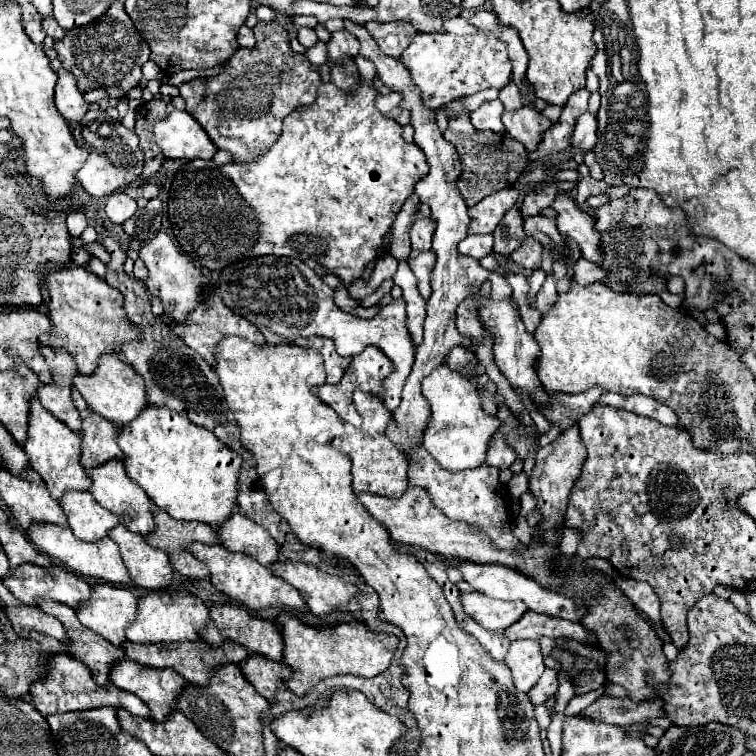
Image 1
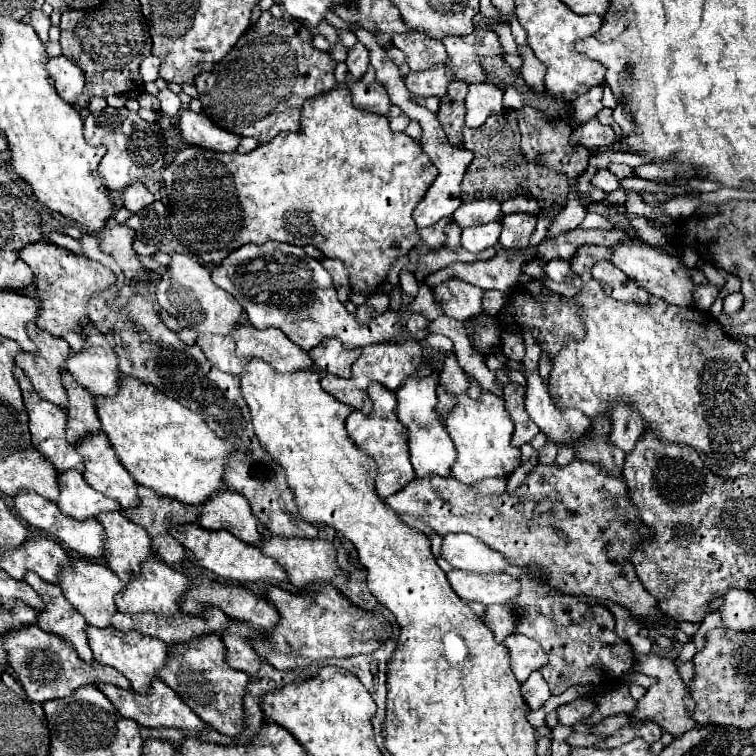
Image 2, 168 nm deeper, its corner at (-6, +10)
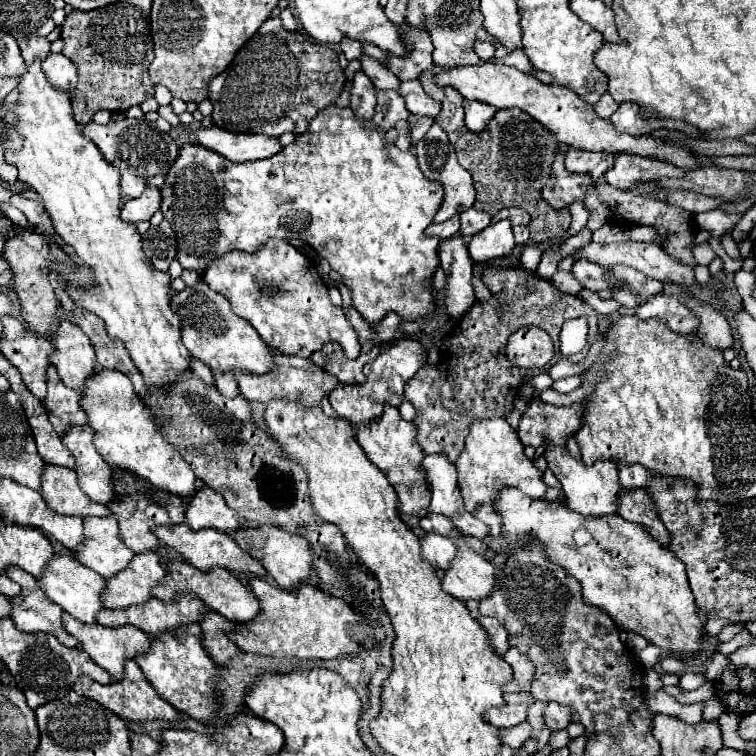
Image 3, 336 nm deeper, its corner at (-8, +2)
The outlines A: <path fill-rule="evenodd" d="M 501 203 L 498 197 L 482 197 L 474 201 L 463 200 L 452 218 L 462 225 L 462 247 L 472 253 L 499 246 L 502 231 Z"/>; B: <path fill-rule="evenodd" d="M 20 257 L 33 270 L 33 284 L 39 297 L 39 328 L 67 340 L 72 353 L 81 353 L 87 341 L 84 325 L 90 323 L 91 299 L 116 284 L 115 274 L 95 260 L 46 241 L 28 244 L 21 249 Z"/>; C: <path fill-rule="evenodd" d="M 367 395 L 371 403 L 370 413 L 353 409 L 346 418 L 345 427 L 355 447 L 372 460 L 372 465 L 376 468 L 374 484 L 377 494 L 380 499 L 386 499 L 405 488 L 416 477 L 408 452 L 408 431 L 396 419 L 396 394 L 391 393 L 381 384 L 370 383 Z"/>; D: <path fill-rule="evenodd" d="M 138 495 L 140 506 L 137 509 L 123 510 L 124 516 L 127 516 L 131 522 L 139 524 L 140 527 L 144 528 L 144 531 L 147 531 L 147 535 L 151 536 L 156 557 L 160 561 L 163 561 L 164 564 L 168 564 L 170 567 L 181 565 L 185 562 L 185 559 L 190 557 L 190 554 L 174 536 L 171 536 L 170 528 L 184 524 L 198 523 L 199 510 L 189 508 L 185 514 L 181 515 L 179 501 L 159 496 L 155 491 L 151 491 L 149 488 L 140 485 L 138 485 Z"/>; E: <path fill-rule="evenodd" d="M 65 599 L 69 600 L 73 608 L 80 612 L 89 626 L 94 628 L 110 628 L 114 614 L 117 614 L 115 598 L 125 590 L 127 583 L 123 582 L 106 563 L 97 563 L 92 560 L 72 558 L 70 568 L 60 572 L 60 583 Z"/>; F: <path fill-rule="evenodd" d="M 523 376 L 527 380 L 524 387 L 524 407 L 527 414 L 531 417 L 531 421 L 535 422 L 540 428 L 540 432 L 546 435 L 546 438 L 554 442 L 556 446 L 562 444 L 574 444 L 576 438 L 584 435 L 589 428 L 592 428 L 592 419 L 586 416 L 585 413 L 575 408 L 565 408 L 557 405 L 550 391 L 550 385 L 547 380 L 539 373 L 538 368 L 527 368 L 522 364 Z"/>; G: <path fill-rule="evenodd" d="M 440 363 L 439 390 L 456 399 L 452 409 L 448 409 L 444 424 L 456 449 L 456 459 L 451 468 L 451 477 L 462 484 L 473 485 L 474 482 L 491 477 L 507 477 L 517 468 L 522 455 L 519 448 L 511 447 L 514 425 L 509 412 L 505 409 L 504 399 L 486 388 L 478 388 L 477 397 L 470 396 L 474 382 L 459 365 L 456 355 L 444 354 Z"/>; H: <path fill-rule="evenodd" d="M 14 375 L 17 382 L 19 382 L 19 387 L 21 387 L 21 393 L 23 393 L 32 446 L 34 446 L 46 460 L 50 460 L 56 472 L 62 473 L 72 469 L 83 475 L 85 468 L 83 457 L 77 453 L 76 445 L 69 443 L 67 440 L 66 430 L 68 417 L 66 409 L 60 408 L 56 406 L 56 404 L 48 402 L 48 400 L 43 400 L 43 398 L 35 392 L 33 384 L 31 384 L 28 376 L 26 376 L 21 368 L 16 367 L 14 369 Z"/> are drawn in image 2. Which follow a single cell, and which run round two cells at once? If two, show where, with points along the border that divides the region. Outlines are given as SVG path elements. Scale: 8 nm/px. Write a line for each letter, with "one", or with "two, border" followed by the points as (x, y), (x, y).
A: two, border (499, 221), (494, 220), (481, 225), (467, 226), (464, 229)
B: one
C: one
D: one
E: one
F: one
G: one
H: one

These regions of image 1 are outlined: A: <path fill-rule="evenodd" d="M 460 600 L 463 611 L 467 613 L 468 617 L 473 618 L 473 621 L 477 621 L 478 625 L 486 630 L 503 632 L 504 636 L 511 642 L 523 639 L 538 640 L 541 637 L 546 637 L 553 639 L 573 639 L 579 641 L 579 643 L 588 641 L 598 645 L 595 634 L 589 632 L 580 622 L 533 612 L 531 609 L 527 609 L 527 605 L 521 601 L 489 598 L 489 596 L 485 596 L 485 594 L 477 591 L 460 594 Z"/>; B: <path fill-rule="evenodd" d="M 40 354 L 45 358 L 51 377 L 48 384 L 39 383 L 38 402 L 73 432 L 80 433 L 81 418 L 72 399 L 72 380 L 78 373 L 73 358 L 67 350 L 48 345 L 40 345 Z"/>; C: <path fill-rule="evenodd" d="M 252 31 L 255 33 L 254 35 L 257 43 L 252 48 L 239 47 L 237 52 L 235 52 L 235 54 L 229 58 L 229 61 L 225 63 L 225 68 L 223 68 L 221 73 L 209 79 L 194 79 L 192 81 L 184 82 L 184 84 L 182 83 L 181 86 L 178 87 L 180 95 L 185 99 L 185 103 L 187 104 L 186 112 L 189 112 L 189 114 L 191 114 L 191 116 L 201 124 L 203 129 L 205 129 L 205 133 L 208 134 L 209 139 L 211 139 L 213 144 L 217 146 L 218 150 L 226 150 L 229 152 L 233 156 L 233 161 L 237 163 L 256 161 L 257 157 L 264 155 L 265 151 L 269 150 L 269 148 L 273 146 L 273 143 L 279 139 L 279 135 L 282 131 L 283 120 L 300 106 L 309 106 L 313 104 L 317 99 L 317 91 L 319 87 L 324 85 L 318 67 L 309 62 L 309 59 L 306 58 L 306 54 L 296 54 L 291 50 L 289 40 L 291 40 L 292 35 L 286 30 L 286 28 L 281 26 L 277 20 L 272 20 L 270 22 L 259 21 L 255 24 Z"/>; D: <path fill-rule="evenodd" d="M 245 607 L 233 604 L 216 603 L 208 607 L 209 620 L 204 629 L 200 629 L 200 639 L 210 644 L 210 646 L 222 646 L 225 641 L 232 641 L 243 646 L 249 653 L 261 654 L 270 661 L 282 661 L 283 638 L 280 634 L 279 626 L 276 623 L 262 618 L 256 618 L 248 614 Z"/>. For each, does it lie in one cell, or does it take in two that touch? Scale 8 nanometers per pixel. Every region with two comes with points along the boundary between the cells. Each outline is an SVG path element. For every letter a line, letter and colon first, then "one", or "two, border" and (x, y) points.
A: two, border (527, 609), (515, 621), (502, 631)
B: one
C: one
D: one

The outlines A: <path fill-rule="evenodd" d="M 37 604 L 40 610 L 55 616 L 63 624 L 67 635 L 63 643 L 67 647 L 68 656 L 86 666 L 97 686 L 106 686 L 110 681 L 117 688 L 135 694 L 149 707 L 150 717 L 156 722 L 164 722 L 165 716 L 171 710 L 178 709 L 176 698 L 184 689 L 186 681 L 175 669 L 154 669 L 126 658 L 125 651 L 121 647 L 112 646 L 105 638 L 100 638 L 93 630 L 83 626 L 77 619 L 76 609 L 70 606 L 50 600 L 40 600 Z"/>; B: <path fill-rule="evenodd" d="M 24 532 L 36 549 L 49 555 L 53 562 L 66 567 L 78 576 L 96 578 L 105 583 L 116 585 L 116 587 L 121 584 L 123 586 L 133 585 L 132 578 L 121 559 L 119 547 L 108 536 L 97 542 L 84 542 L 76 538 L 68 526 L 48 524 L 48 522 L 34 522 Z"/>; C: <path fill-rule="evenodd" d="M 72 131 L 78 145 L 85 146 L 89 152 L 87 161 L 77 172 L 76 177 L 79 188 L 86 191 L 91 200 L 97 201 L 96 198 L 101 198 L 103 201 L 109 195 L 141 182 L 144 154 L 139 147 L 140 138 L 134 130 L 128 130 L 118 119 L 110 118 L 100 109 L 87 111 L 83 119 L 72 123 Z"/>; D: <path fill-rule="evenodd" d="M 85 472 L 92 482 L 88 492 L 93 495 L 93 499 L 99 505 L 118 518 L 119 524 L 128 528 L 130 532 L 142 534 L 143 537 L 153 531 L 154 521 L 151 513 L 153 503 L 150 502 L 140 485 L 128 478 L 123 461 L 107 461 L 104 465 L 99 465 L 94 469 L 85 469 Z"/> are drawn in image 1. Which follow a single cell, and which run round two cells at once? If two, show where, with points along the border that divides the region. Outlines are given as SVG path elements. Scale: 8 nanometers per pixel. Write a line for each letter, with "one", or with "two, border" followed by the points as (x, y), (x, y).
A: two, border (124, 656), (111, 667), (108, 674), (109, 680)
B: one
C: one
D: one

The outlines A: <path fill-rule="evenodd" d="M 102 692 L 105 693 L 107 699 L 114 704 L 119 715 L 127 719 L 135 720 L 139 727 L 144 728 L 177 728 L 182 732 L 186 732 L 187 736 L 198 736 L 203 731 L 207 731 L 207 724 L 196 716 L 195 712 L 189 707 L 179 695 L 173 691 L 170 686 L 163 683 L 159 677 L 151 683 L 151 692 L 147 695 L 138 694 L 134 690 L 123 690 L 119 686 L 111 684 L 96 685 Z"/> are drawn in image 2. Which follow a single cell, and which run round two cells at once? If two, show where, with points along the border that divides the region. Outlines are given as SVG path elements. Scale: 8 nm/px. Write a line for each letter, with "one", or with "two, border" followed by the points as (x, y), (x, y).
A: one

